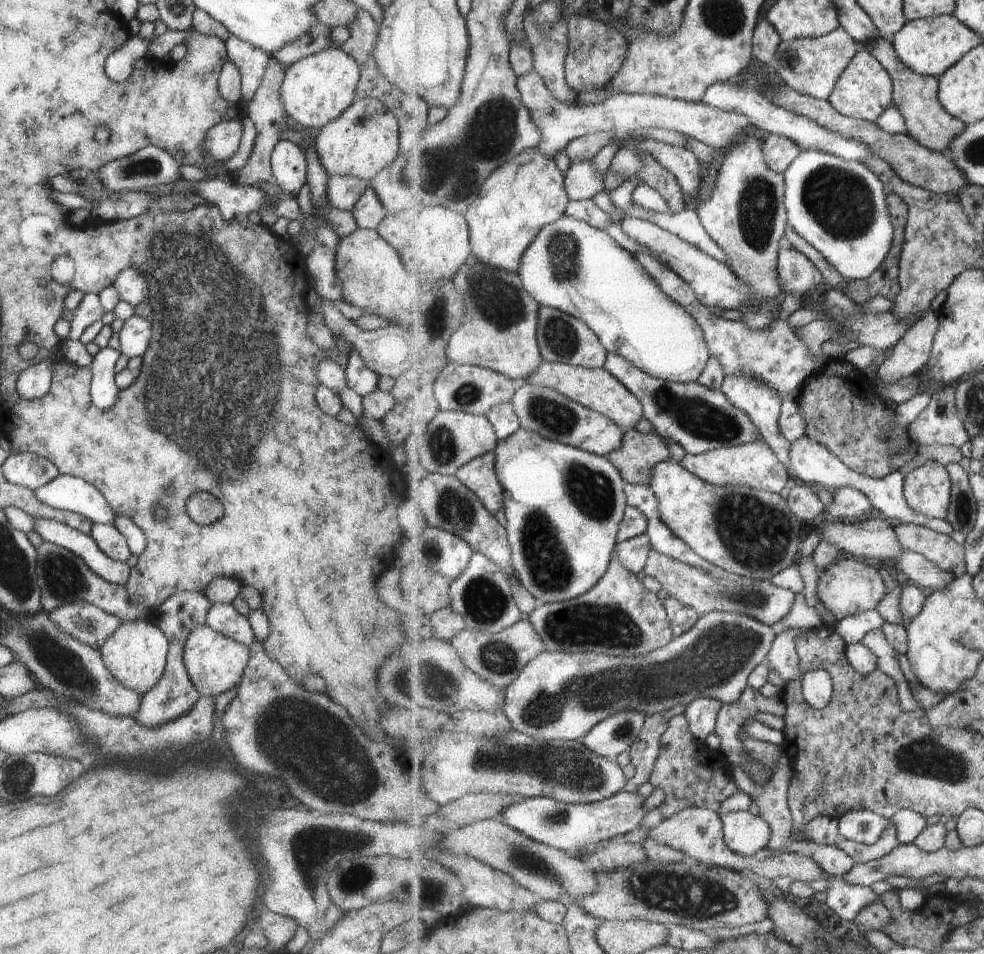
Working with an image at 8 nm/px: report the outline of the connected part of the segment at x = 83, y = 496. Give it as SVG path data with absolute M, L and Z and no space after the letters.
M59 474L31 492L37 501L49 508L79 514L95 524L113 522L114 513L105 498L81 478Z

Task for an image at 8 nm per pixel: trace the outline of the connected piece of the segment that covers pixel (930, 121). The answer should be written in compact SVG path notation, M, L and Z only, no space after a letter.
M879 38L871 42L865 49L881 62L881 66L891 74L895 86L894 88L894 107L904 115L905 122L909 130L909 135L917 140L922 146L929 150L947 154L949 146L953 140L965 130L965 122L951 115L939 99L940 78L929 75L918 74L913 68L909 68L897 54L897 50L888 42L887 39Z

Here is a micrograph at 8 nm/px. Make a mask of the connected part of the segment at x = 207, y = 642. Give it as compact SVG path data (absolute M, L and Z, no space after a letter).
M202 625L193 628L187 634L181 652L185 671L199 697L217 697L220 693L233 688L241 680L247 666L249 649L248 646L233 642L223 634L211 630L209 626Z

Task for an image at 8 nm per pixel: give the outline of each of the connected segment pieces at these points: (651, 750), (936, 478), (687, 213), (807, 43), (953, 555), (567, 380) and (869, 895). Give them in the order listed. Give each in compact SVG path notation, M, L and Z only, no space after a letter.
M653 714L649 716L644 723L644 730L636 742L633 742L633 747L628 751L627 755L631 759L632 764L635 764L637 772L633 778L627 780L625 784L625 792L629 794L639 794L641 786L650 782L653 766L659 757L662 738L668 728L668 722L665 722L663 714Z
M933 460L904 476L904 492L909 507L927 518L947 519L952 505L952 487L947 468Z
M634 201L629 202L629 204L625 202L623 206L625 206L625 208L629 206L629 208L633 210L631 214L633 214L635 218L645 218L645 221L649 221L651 224L659 226L662 230L679 236L682 240L697 246L697 248L703 250L712 258L715 258L715 260L721 260L721 262L727 264L725 252L713 241L713 238L711 238L709 232L705 229L705 226L703 226L701 218L695 208L688 208L687 210L683 210L681 214L675 214L675 216L673 216L646 210Z
M842 27L823 37L799 38L783 41L777 52L772 68L787 82L787 85L800 94L829 101L833 90L848 69L849 64L864 48Z
M901 521L894 529L901 546L925 556L941 570L953 573L954 576L966 574L967 558L964 544L955 542L947 534L914 523Z
M545 361L535 374L531 374L527 378L526 382L555 388L557 392L561 392L583 406L612 419L625 432L635 430L637 424L645 420L645 408L640 399L605 368L589 369Z
M835 877L830 883L830 889L826 891L828 900L825 902L831 909L831 913L840 919L849 922L856 921L857 916L873 902L881 902L883 896L876 894L869 887L860 885L849 885L843 882L841 878Z

